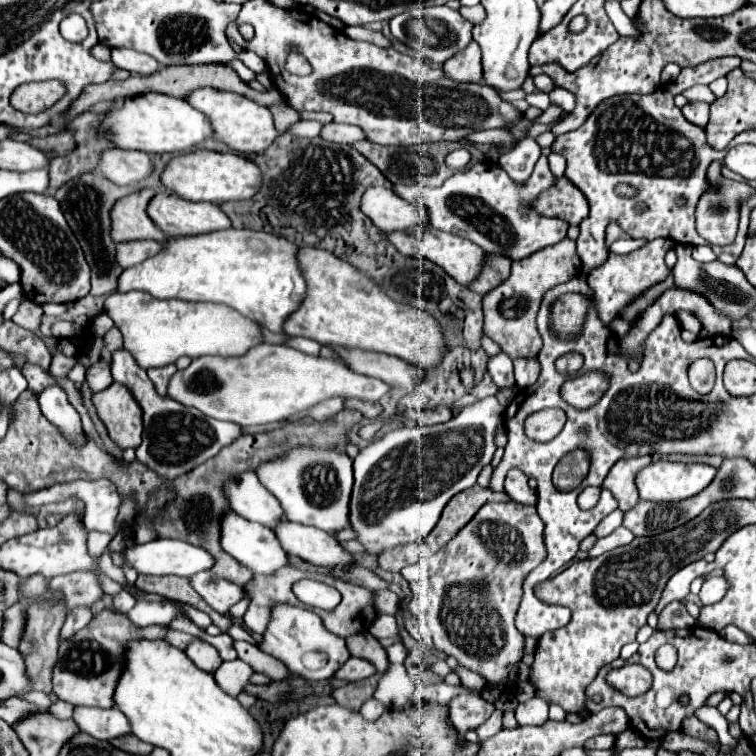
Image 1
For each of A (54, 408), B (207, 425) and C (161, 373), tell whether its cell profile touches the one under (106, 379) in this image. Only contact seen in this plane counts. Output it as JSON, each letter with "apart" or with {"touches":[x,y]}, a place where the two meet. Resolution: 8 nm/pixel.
{"A":"apart","B":{"touches":[111,373]},"C":"apart"}

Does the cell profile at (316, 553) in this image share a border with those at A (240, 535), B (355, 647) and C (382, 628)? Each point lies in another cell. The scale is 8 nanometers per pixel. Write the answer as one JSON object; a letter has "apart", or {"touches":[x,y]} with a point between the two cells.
{"A":{"touches":[279,542]},"B":"apart","C":"apart"}

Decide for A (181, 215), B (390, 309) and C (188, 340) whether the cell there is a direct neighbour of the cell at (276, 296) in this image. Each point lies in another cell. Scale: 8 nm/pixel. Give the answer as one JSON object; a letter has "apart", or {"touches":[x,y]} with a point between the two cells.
{"A":{"touches":[199,234]},"B":{"touches":[305,290]},"C":{"touches":[194,300]}}

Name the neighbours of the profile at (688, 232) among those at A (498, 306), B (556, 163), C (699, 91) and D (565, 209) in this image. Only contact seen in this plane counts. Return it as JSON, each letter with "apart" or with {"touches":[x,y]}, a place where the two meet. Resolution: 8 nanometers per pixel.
{"A":{"touches":[578,256]},"B":{"touches":[563,158]},"C":{"touches":[693,86]},"D":{"touches":[581,194]}}

